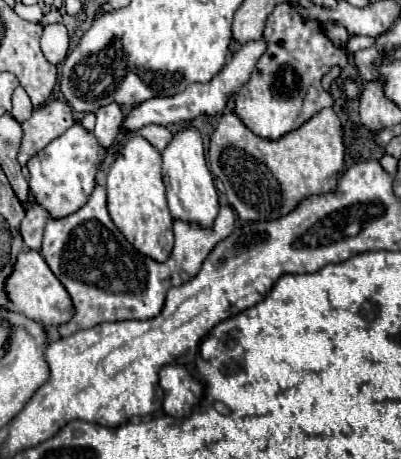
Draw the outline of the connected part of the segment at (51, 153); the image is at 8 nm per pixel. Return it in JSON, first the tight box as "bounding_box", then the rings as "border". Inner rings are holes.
{"bounding_box":[27,122,109,218],"border":[[[79,122],[73,124],[65,134],[49,142],[41,154],[35,154],[27,168],[29,168],[29,190],[35,196],[37,204],[43,206],[51,218],[63,218],[65,214],[73,214],[73,210],[79,210],[93,192],[95,176],[97,176],[97,164],[109,154],[97,138],[93,138],[91,132],[87,132]]]}

